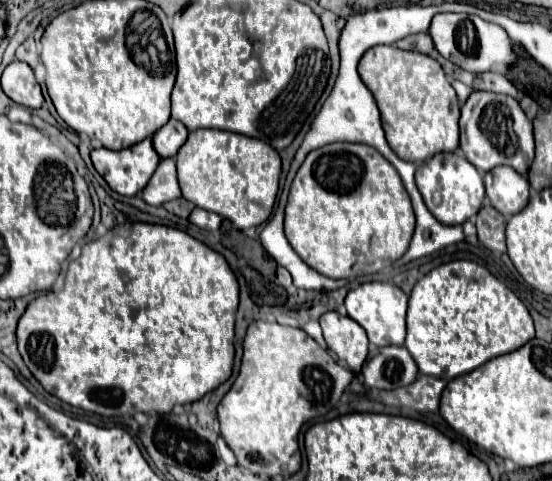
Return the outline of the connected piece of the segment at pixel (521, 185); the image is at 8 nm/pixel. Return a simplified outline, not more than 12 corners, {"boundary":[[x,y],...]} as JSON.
{"boundary":[[513,168],[487,172],[487,198],[503,216],[529,202],[529,182]]}

